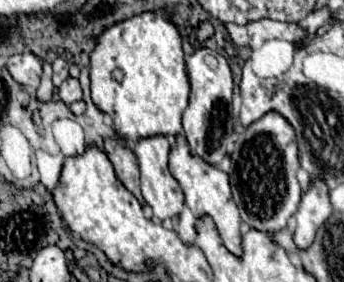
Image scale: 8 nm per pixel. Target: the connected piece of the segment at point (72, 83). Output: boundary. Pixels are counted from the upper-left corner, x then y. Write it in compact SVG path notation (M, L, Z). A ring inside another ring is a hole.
M67 77L61 87L59 87L59 97L61 101L65 101L67 105L71 105L73 101L79 101L81 99L81 85L77 79L73 77Z

